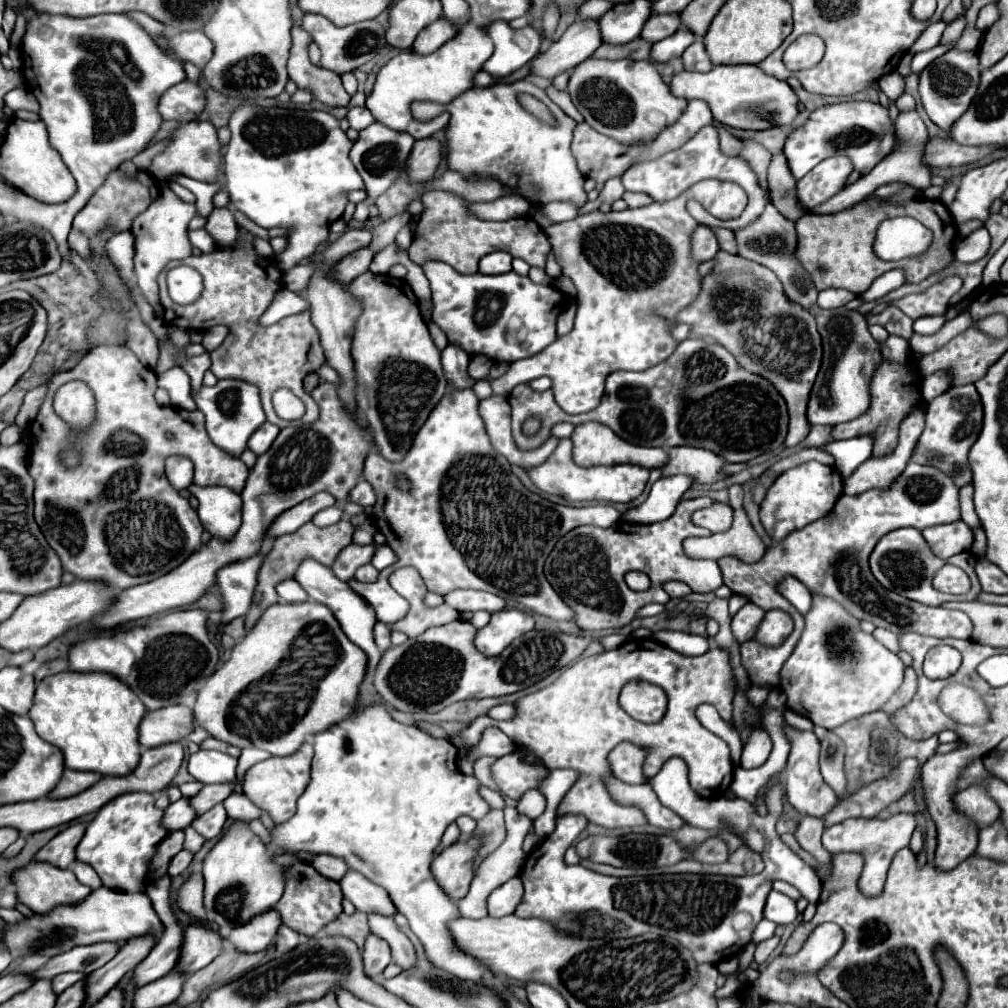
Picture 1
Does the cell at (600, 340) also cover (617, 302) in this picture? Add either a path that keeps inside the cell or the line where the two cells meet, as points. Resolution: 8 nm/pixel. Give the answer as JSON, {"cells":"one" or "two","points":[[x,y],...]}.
{"cells":"one","points":[[620,321]]}

